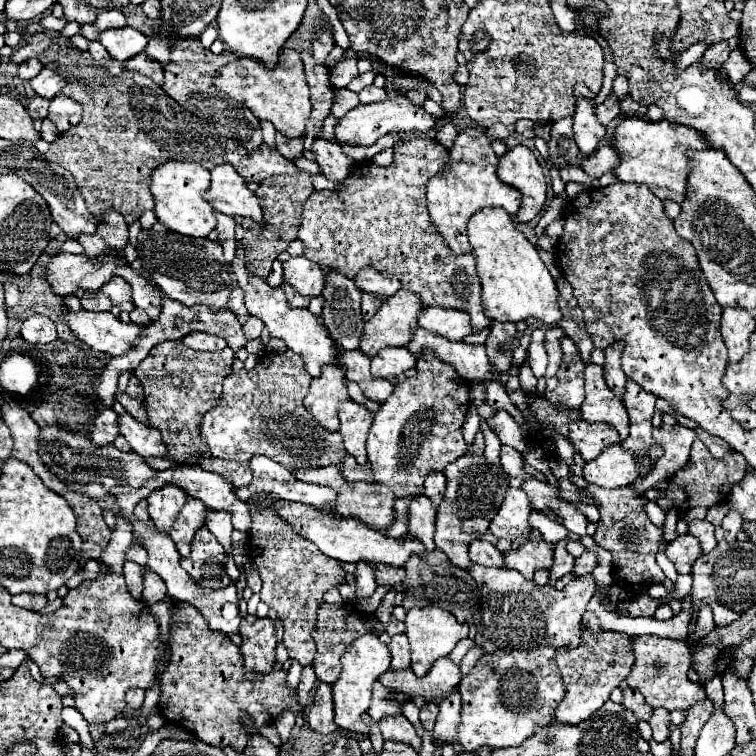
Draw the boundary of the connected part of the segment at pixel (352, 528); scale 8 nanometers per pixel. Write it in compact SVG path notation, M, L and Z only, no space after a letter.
M278 500L278 502L270 502L266 504L266 508L276 508L276 514L288 522L296 534L300 534L302 538L314 542L326 556L330 558L336 558L340 562L358 562L358 560L366 560L366 562L386 562L390 566L402 566L410 554L420 554L430 566L436 566L436 564L442 564L442 562L448 562L450 560L446 558L446 554L442 554L440 550L434 550L434 552L428 552L422 542L404 542L400 544L398 540L394 538L386 538L382 532L378 530L372 530L368 528L364 522L358 522L354 518L338 518L334 512L322 512L314 506L306 506L306 504L300 504L300 502L288 502L288 500Z

